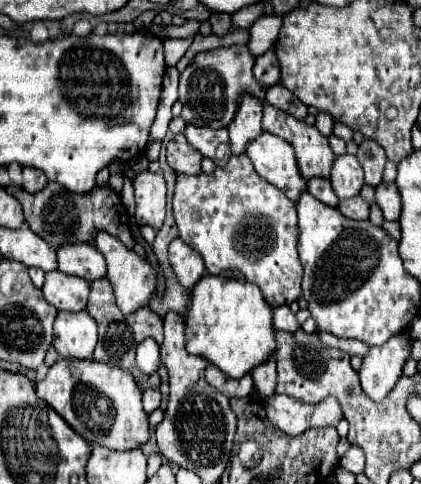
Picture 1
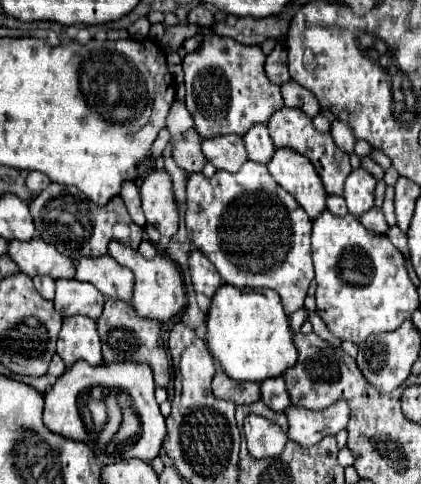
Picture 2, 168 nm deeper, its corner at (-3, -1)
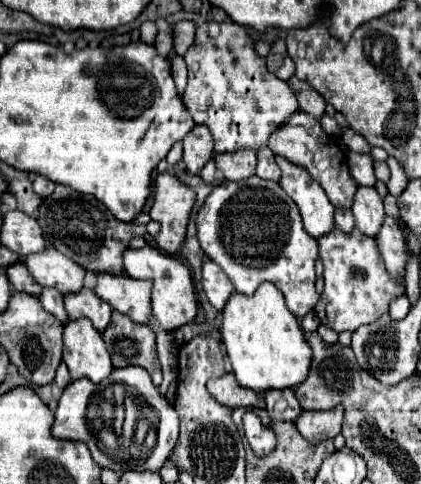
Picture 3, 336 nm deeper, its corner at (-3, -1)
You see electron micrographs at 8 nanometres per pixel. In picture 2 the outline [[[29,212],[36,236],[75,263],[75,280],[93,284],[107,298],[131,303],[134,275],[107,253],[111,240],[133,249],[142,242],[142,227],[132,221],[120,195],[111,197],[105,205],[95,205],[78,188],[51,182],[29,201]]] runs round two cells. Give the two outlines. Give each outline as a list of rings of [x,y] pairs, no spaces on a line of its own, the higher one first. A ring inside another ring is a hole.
[[[51,182],[29,201],[29,212],[36,236],[54,246],[56,251],[70,258],[73,263],[78,263],[88,255],[105,256],[111,240],[133,249],[138,249],[142,242],[142,227],[132,221],[120,195],[111,197],[105,205],[95,205],[78,188]]]
[[[108,253],[105,256],[82,257],[75,263],[74,279],[93,284],[107,298],[131,303],[134,275]]]

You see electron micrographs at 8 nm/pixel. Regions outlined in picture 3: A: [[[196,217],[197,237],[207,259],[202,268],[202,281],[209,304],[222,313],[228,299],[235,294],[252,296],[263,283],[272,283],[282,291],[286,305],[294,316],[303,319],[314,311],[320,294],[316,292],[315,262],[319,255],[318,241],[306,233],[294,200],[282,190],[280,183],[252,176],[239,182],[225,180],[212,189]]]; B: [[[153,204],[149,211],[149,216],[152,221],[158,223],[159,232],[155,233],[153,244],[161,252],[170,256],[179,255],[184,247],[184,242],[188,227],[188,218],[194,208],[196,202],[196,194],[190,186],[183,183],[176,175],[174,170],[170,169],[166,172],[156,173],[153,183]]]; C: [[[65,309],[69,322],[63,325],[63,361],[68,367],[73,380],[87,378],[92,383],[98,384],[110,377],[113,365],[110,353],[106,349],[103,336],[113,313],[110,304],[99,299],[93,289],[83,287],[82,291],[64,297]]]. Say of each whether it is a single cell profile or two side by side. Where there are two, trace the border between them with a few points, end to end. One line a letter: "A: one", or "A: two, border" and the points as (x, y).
A: two, border (207, 259), (211, 259), (227, 275), (237, 292)
B: one
C: two, border (69, 320), (85, 317), (100, 332)

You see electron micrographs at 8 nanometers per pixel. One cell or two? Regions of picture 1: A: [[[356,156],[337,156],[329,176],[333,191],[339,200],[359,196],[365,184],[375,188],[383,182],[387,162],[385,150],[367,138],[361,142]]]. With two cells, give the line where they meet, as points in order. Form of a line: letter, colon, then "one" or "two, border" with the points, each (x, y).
A: two, border (356, 156), (356, 160), (363, 172), (362, 179), (366, 183)

